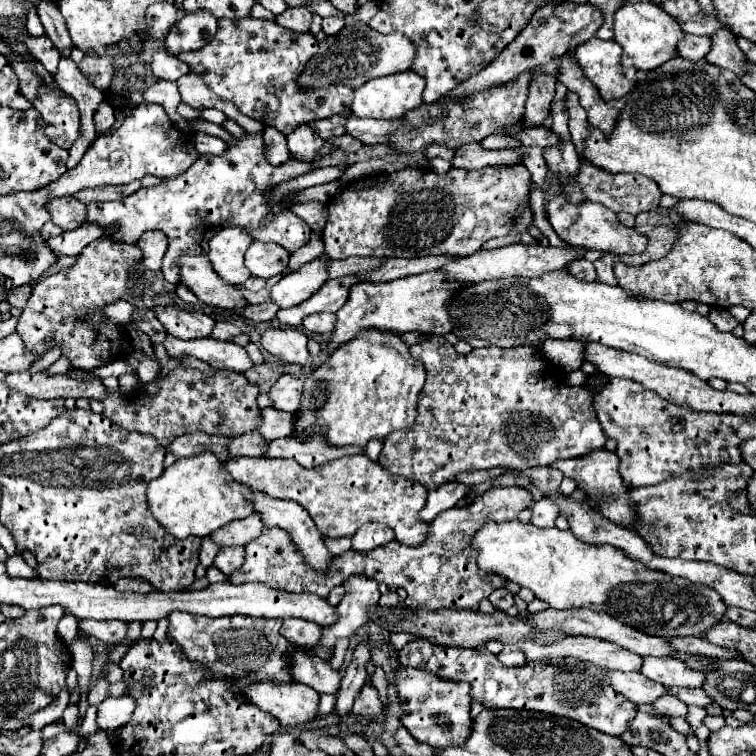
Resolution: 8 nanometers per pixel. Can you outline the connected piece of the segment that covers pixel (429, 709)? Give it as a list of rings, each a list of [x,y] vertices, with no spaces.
[[[402,668],[394,670],[394,686],[400,698],[400,722],[402,726],[420,742],[430,744],[432,748],[460,746],[466,742],[472,726],[470,718],[470,688],[464,682],[440,680],[440,676],[432,676],[420,668]]]

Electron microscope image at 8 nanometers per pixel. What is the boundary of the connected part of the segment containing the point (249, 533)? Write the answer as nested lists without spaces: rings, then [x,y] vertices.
[[[252,514],[244,520],[234,520],[232,524],[226,524],[224,528],[218,528],[212,532],[212,542],[218,544],[220,548],[224,546],[246,546],[248,542],[256,540],[262,532],[262,522],[258,514]]]

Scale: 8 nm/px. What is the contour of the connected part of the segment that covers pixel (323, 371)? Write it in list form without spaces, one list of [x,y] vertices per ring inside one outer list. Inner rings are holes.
[[[368,330],[362,336],[334,350],[326,364],[304,380],[300,412],[294,412],[292,436],[296,440],[308,442],[320,436],[334,448],[354,446],[362,450],[372,438],[384,440],[394,430],[412,428],[420,388],[426,380],[424,366],[414,358],[404,358],[408,346],[398,334]],[[310,428],[326,428],[326,432]]]

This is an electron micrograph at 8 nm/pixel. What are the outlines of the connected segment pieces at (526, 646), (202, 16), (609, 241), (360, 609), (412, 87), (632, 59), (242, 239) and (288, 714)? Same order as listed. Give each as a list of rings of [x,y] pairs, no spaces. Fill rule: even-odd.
[[[566,636],[552,644],[536,644],[536,640],[520,640],[516,646],[524,652],[528,662],[544,662],[550,658],[576,658],[580,662],[590,662],[600,668],[614,668],[622,672],[638,672],[642,662],[640,656],[610,644],[606,640],[596,640],[588,636]]]
[[[188,12],[174,24],[170,34],[166,36],[164,48],[172,56],[184,50],[200,50],[204,44],[208,44],[208,40],[212,40],[216,30],[218,20],[212,18],[210,12]]]
[[[556,192],[548,198],[546,214],[556,230],[556,234],[570,246],[582,246],[588,250],[608,250],[614,254],[638,254],[646,248],[646,238],[630,228],[626,228],[616,212],[610,208],[604,208],[602,204],[592,204],[588,200],[582,200],[580,204],[572,204],[564,192]]]
[[[352,576],[344,582],[346,594],[336,606],[336,622],[322,628],[322,638],[316,646],[334,648],[340,638],[352,638],[352,634],[370,620],[372,608],[378,606],[380,592],[374,580],[366,576]]]
[[[398,72],[392,76],[382,76],[376,80],[368,80],[368,84],[362,84],[354,90],[354,102],[352,102],[352,114],[358,118],[376,118],[376,120],[394,120],[402,118],[404,112],[410,108],[416,108],[422,104],[422,90],[426,82],[416,72]]]
[[[638,2],[638,4],[624,4],[614,14],[614,40],[624,48],[622,64],[634,66],[638,70],[654,70],[676,56],[676,44],[684,38],[678,22],[668,16],[658,4],[654,2]]]
[[[224,228],[212,236],[208,260],[224,282],[244,284],[244,280],[250,276],[248,268],[244,266],[244,252],[250,242],[252,238],[244,228]]]
[[[234,680],[244,696],[260,710],[270,712],[282,726],[298,726],[316,716],[318,692],[304,684],[278,684],[276,680]]]

